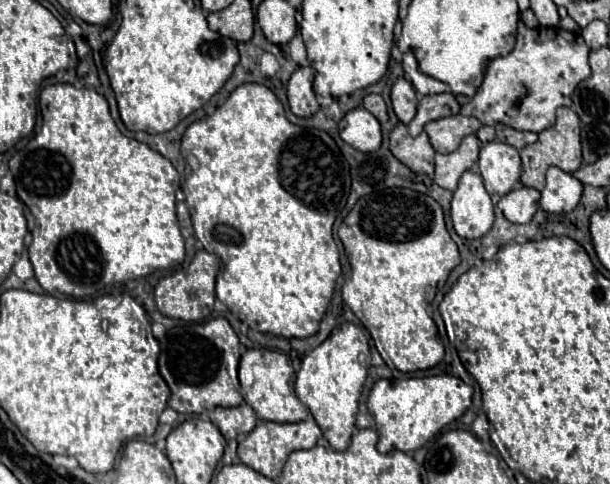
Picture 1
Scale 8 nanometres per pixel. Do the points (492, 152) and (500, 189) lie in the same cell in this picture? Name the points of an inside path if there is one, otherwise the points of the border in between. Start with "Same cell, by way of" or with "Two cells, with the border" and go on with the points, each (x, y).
Same cell, by way of (496, 171), (496, 185)

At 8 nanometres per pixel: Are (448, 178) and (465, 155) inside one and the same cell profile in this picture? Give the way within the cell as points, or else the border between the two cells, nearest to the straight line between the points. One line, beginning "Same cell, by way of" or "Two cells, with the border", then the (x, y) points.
Same cell, by way of (455, 167)

